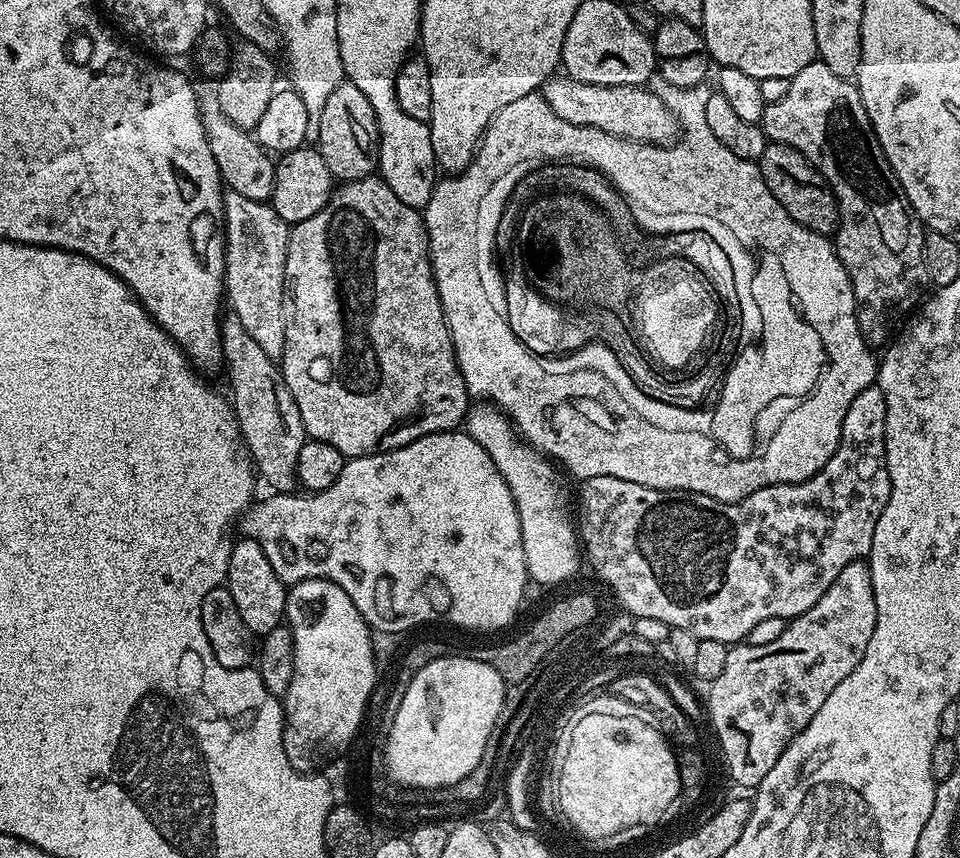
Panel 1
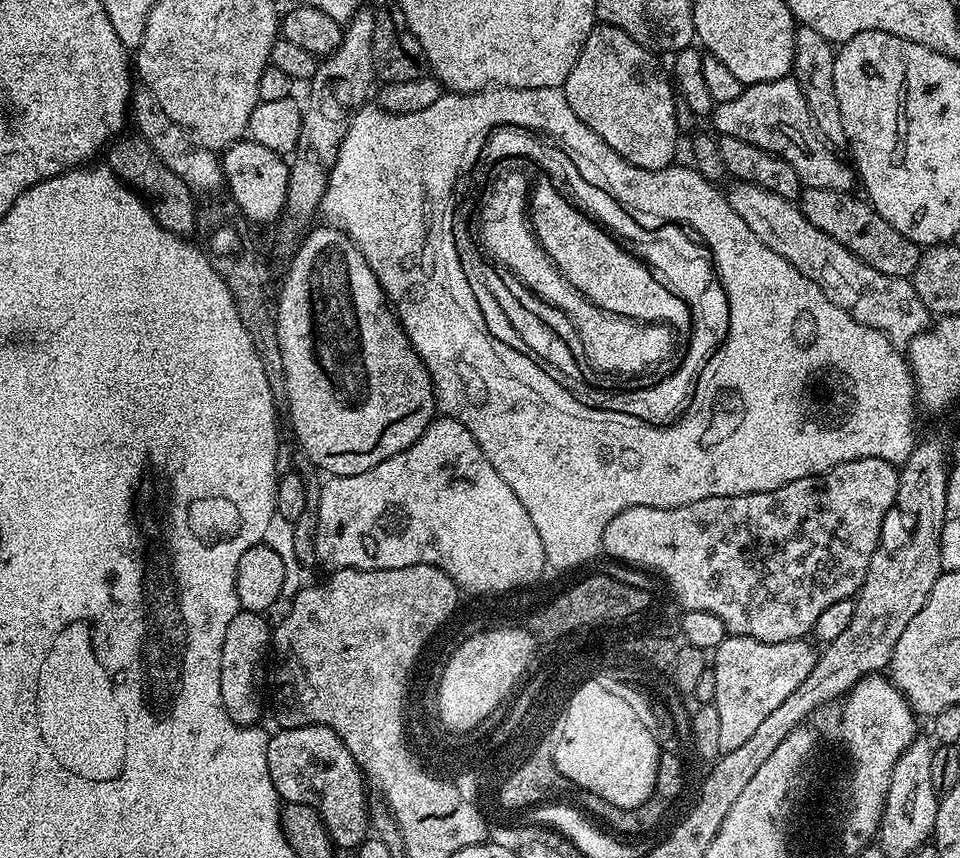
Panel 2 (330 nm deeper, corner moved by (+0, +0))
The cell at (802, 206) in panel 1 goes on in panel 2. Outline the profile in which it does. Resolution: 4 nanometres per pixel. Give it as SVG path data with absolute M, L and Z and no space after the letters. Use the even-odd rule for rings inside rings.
M804 188L798 197L798 206L802 214L822 234L830 234L834 242L842 242L850 254L862 258L866 266L874 266L874 270L882 270L882 274L891 276L911 277L912 271L918 266L921 245L915 244L906 234L898 234L882 214L872 209L867 199L856 197L852 192L835 192L829 188Z

